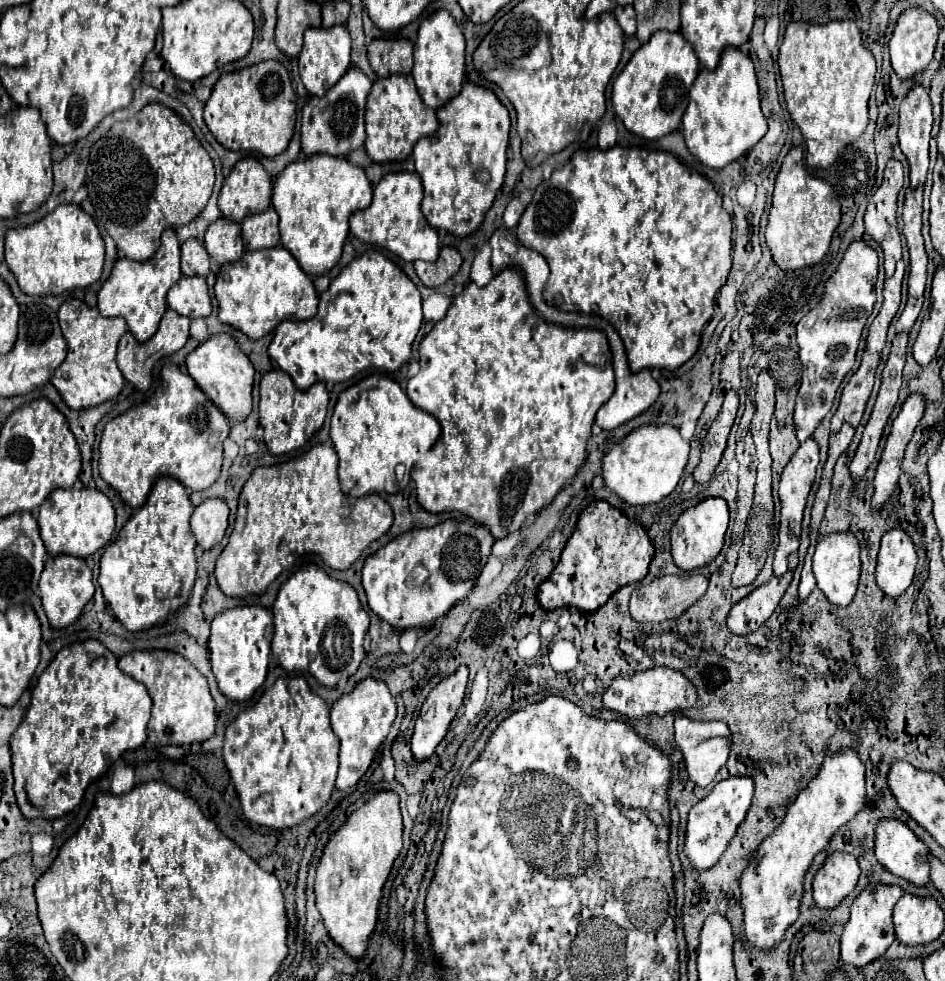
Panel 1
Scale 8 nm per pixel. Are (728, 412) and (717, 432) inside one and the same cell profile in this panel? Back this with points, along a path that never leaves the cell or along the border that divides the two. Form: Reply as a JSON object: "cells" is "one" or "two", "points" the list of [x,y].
{"cells":"one","points":[[722,423]]}

